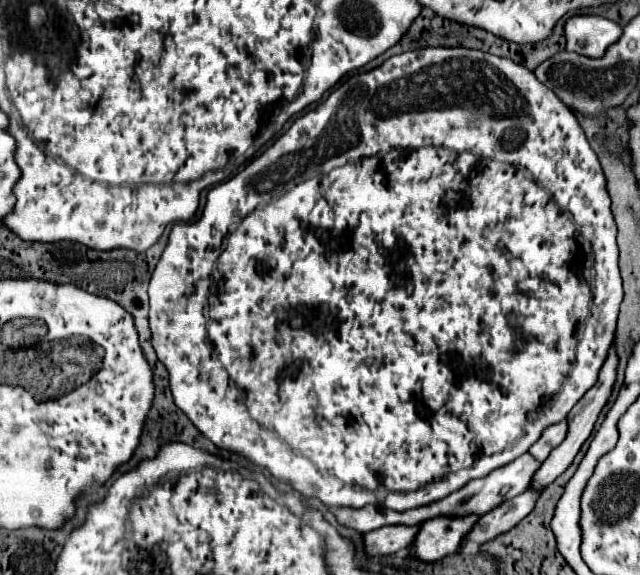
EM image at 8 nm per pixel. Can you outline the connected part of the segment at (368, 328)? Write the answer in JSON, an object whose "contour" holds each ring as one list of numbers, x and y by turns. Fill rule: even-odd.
{"contour":[[420,48,410,50,398,56,388,58,384,64,370,72,354,74,348,80,344,80,324,102,320,102,314,110,306,112,304,116,296,118,296,122,270,146,266,148,258,158,254,158,242,172,238,172,234,178,216,184,206,198,206,208,200,216,200,220,192,224,174,224,168,246,162,252,154,272,152,282,149,282,149,327,152,330,152,346,158,354,158,360,168,368,170,372,170,388,176,406,190,418,190,422,220,450,228,450,236,456,242,456,244,460,252,462,254,466,266,470,272,474,278,482,290,484,290,490,300,492,304,498,320,500,326,508,362,508,366,504,380,504,384,508,404,512,410,508,420,508,432,502,438,502,452,492,462,488,464,474,470,474,468,480,464,480,464,486,470,480,486,478,492,470,498,466,504,466,518,458,520,454,528,452,528,448,540,438,540,434,566,418,566,414,572,410,572,406,594,386,598,380,600,368,608,356,608,350,614,342,614,330,616,330,616,318,622,302,622,278,618,270,618,246,616,246,616,224,610,212,610,196,606,192,606,178,600,168,598,156,590,148,582,126,578,124,574,112,528,68,508,60,500,58,482,50,472,48],[304,456,312,466,310,470,300,470,296,464,298,458]]}

